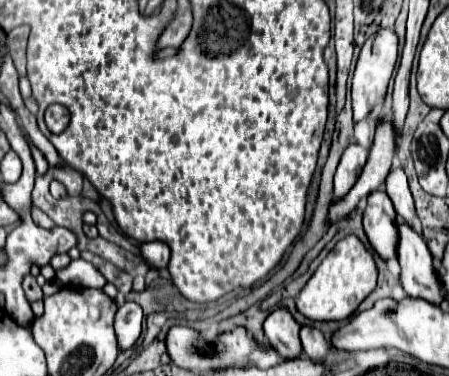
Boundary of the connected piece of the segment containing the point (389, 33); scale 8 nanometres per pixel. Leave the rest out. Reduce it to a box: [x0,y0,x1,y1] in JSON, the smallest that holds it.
[352,27,398,123]

